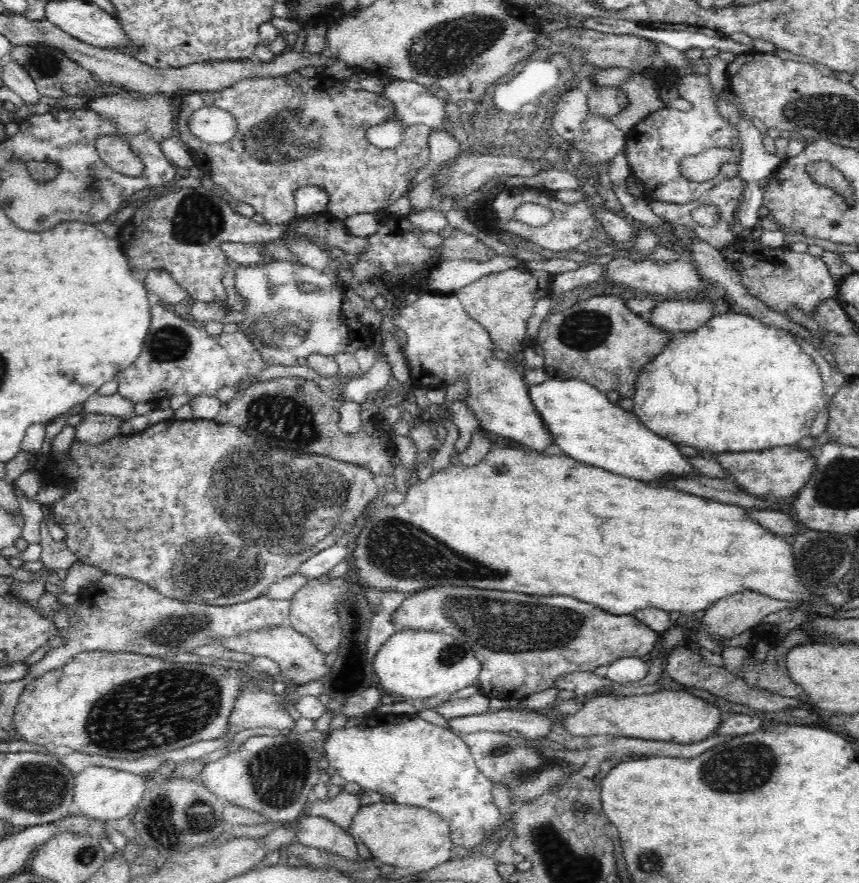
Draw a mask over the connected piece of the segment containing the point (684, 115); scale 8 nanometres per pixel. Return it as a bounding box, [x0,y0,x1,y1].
[623,72,741,204]

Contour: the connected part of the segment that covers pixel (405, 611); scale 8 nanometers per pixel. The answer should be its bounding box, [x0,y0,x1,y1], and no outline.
[390,586,660,702]

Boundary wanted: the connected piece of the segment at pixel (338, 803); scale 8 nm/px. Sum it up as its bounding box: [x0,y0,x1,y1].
[305,791,362,832]

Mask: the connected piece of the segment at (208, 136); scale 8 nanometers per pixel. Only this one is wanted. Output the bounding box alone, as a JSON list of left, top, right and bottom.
[188,107,237,146]

